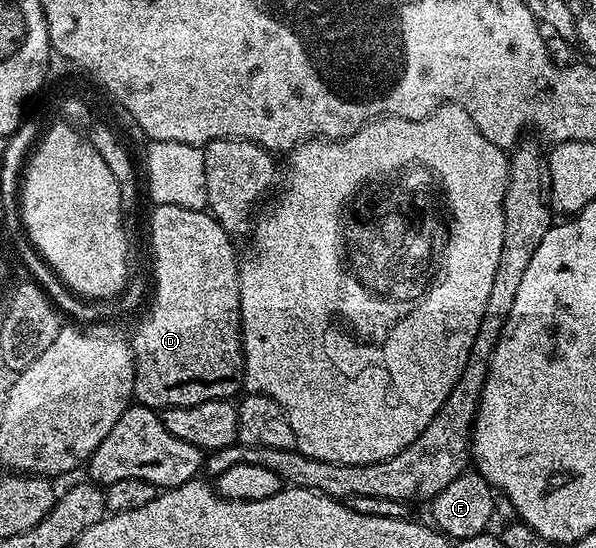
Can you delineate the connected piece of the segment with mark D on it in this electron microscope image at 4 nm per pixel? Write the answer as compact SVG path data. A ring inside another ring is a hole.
M161 204L153 211L151 255L155 258L155 281L153 277L151 312L140 321L133 338L134 398L152 409L201 405L201 401L214 399L234 400L244 386L243 334L239 328L240 260L235 259L233 236L206 210Z

